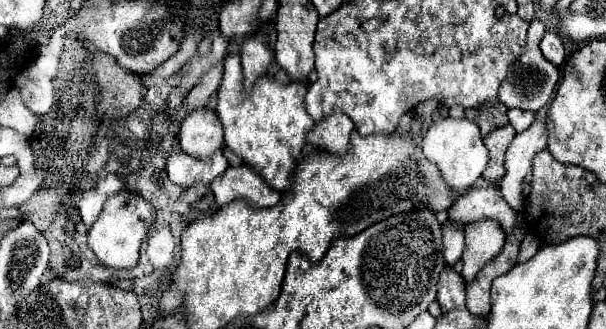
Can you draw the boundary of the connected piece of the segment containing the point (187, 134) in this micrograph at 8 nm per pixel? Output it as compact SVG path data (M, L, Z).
M208 108L188 114L180 124L178 140L186 154L200 160L208 158L224 146L224 130L218 114Z

